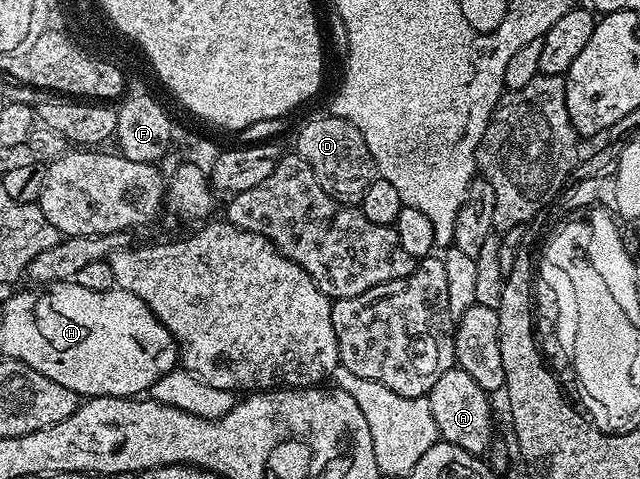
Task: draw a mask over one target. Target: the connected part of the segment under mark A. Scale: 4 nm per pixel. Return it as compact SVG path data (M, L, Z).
M460 366L449 367L440 373L436 385L432 385L429 396L432 409L432 421L436 421L436 429L441 442L451 443L468 453L479 457L485 456L491 450L490 438L494 435L494 417L490 413L491 396Z

